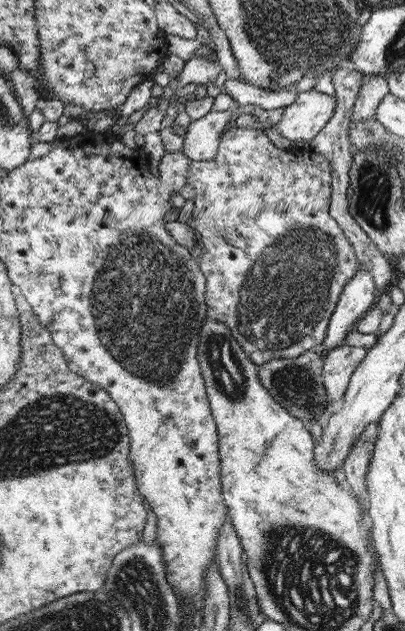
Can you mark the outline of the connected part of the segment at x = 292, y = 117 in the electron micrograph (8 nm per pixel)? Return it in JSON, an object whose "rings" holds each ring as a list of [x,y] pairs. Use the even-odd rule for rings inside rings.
{"rings":[[[316,90],[300,92],[297,99],[284,108],[283,117],[275,125],[281,135],[295,143],[309,142],[328,124],[336,109],[336,99]]]}

